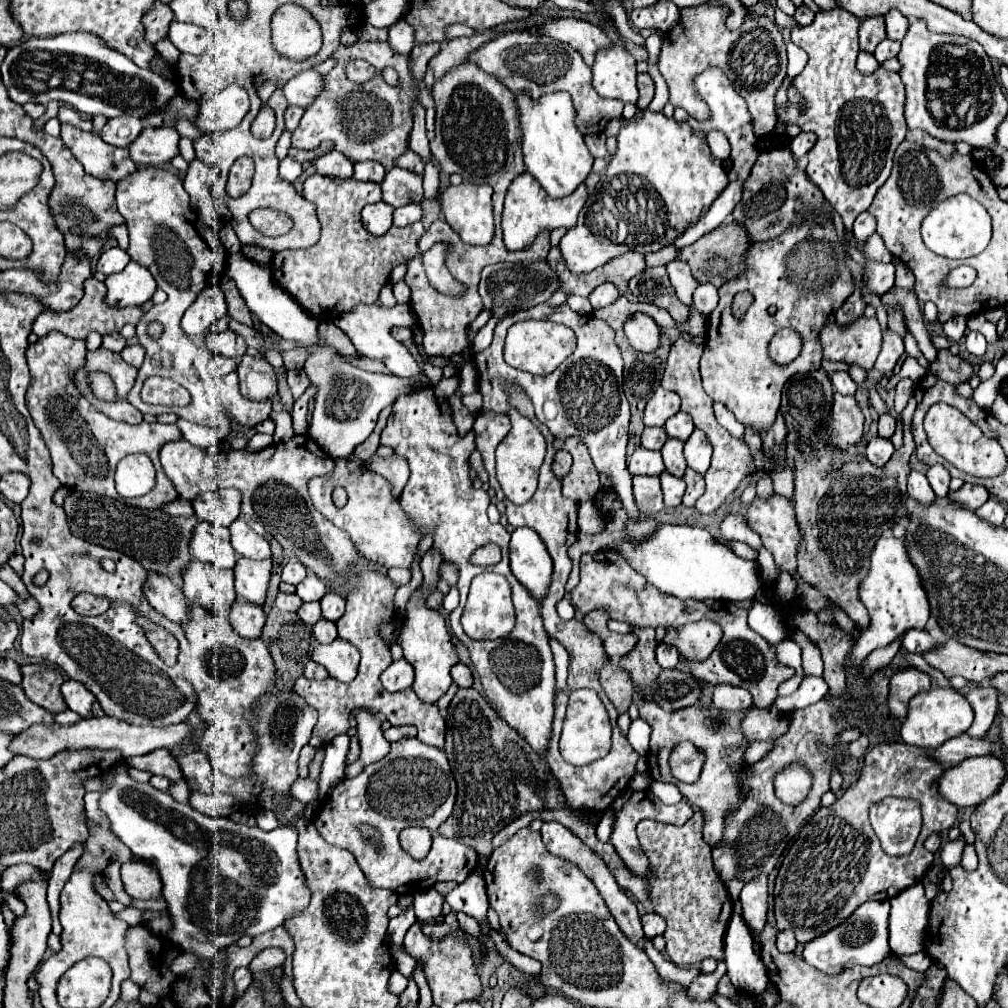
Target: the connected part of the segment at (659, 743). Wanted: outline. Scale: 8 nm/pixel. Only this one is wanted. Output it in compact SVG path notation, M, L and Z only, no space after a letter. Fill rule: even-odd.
M637 691L633 695L633 703L639 707L639 715L653 727L651 749L649 749L649 773L651 773L651 777L657 781L677 785L679 791L683 793L683 797L687 799L687 803L701 809L701 813L705 813L705 819L707 819L705 827L703 827L705 841L709 845L719 843L721 835L723 835L723 827L725 827L723 823L725 823L725 815L727 815L729 807L737 807L737 803L741 803L741 797L739 797L741 791L739 791L737 779L745 767L735 767L735 765L741 761L743 751L749 745L749 741L739 731L739 723L747 711L729 713L729 711L721 711L717 707L705 709L701 705L693 705L693 707L685 707L677 713L669 713L669 711L663 711L653 701L645 701L643 695L639 695ZM681 741L697 743L697 747L707 755L703 775L699 777L697 783L681 783L671 775L669 755L671 755L673 747Z

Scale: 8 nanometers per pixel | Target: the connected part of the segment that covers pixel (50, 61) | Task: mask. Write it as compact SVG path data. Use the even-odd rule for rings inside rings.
M85 33L31 37L7 53L1 75L9 97L15 103L23 105L33 101L47 105L49 101L59 101L87 115L101 113L105 117L133 115L143 119L163 111L179 93L179 87L173 81L137 67L131 59L125 59L125 55L105 47L95 35Z

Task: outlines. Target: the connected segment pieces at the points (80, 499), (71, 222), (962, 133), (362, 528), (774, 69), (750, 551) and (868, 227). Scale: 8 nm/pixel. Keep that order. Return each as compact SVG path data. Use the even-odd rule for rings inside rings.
M69 491L63 509L67 511L67 519L73 535L89 543L121 551L133 557L135 561L139 561L151 573L179 577L191 563L189 543L193 537L193 529L197 525L195 515L175 517L163 511L131 507L121 499L101 497L93 493L79 493L79 491Z
M39 133L39 149L51 163L51 169L55 175L55 187L51 191L49 205L57 219L57 227L63 233L73 231L73 233L85 233L85 235L109 239L107 229L111 225L123 223L123 217L115 205L115 183L87 175L83 165L73 157L69 147L65 147L65 143L61 139L55 139L47 133Z
M917 19L901 41L899 61L903 63L901 79L907 89L905 117L909 129L927 131L945 143L965 141L971 147L1001 153L995 131L1007 115L1007 99L981 45L961 35L931 33L925 21Z
M339 459L335 461L335 469L329 475L309 479L307 487L309 487L309 495L315 509L323 513L331 523L335 523L335 527L347 531L359 555L363 555L369 563L383 565L385 569L391 569L391 567L411 569L417 557L421 533L413 525L413 521L407 517L407 513L401 509L399 501L393 497L389 481L369 471L367 467L361 467L359 471L349 471L343 465L343 459ZM337 485L345 487L349 493L349 501L343 509L333 507L333 501L331 501L331 491Z
M697 5L681 9L679 23L663 35L663 45L659 53L659 73L667 81L669 87L669 103L673 107L683 107L693 115L693 119L705 121L711 117L707 103L699 99L695 89L695 77L709 67L719 67L735 91L747 101L753 133L757 139L773 133L777 115L775 115L775 93L783 85L787 75L787 51L781 37L779 27L767 15L753 19L745 15L745 21L739 29L729 31L725 21L729 17L729 9L723 5Z
M721 541L721 543L725 543L737 556L746 559L746 560L755 560L757 558L757 551L753 548L749 547L745 543L741 543L738 541Z
M865 211L865 213L861 213L861 215L855 219L855 223L853 223L853 233L855 233L855 237L857 237L859 241L867 239L867 237L869 237L869 233L875 233L873 217L871 217L867 211Z

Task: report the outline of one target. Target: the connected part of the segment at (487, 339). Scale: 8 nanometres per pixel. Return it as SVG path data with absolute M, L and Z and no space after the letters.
M491 317L488 322L478 331L472 344L473 353L479 353L489 347L493 339L494 329L500 320L501 319Z

